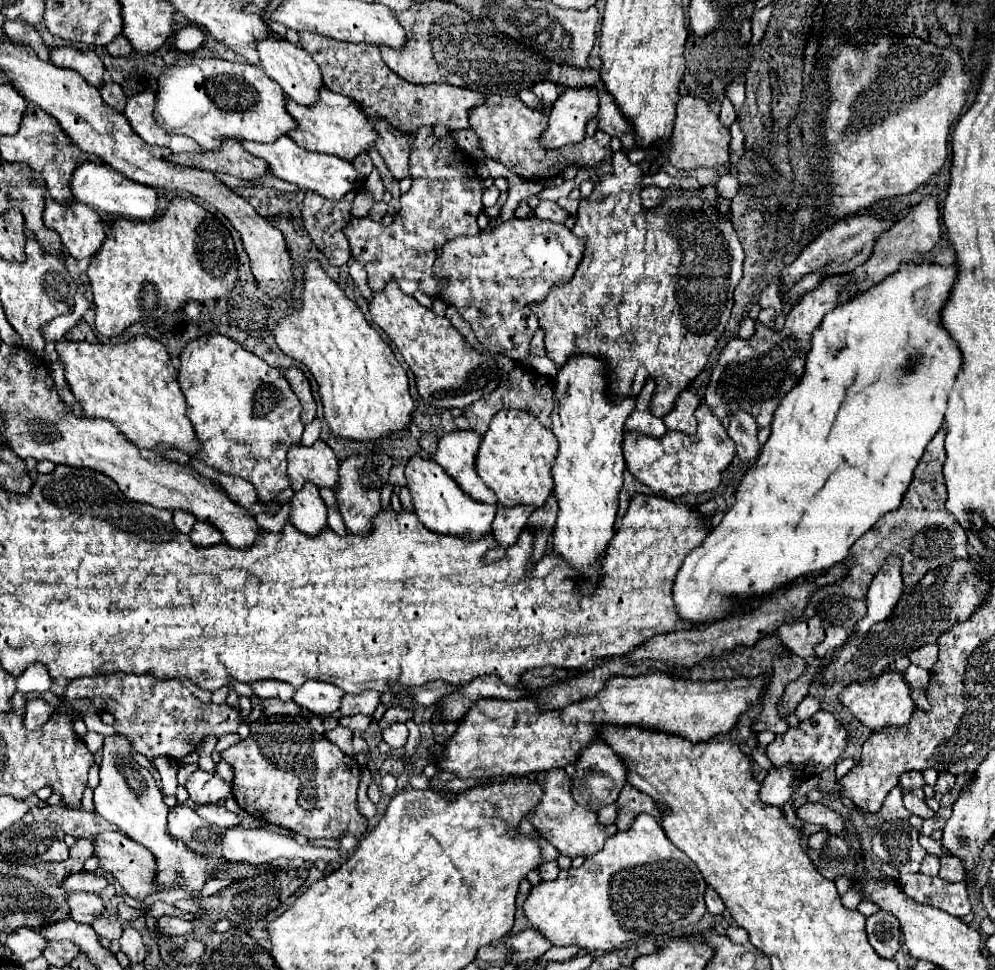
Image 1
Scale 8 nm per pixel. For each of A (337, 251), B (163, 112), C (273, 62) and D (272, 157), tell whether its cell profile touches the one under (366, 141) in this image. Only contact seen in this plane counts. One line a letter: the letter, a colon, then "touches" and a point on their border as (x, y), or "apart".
A: touches (358, 154)
B: touches (289, 115)
C: touches (304, 104)
D: touches (316, 151)

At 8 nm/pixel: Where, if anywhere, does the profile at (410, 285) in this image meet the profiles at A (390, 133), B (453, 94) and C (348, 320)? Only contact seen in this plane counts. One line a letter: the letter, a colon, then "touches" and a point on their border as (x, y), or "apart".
A: touches (408, 162)
B: touches (421, 127)
C: apart

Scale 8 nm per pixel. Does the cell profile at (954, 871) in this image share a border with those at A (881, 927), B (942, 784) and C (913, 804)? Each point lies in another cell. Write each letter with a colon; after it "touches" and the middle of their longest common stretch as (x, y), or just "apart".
A: apart
B: apart
C: apart

